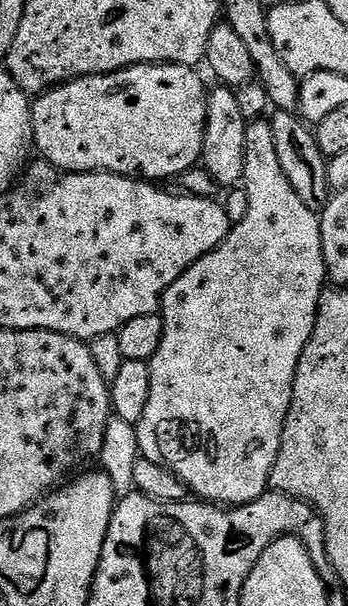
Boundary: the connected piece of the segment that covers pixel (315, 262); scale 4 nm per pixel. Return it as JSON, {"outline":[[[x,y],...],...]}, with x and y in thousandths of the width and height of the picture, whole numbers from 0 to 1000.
{"outline":[[[724,198],[716,200],[707,211],[707,277],[701,279],[701,299],[695,312],[707,317],[707,332],[718,335],[707,342],[707,356],[690,366],[675,368],[667,381],[649,389],[649,396],[624,413],[603,416],[592,422],[580,422],[580,429],[569,429],[546,442],[534,442],[534,449],[523,449],[523,455],[511,455],[511,462],[500,462],[500,469],[489,469],[489,475],[477,475],[471,490],[460,495],[457,520],[471,531],[471,546],[466,548],[466,568],[454,568],[454,581],[443,581],[437,596],[425,599],[431,607],[431,660],[420,660],[420,680],[408,686],[408,693],[391,698],[391,718],[397,719],[397,733],[402,734],[402,748],[420,759],[443,759],[443,766],[457,769],[480,769],[486,776],[497,776],[511,785],[511,792],[523,792],[523,799],[534,799],[543,810],[566,823],[583,825],[601,832],[618,832],[647,838],[672,835],[704,835],[730,825],[741,825],[773,807],[782,794],[782,774],[787,772],[787,759],[799,759],[799,739],[810,733],[810,713],[822,700],[822,686],[833,673],[833,660],[839,658],[839,642],[845,640],[845,627],[856,614],[856,594],[868,587],[868,581],[879,574],[879,568],[891,561],[891,554],[902,548],[902,535],[908,533],[908,517],[920,507],[920,488],[937,477],[937,447],[931,442],[931,424],[925,422],[925,383],[920,381],[920,355],[911,348],[879,343],[879,337],[868,337],[856,317],[845,317],[845,309],[833,305],[833,297],[822,297],[822,284],[810,284],[810,271],[799,266],[799,244],[787,238],[787,218],[782,216],[779,200],[770,198]]]}

